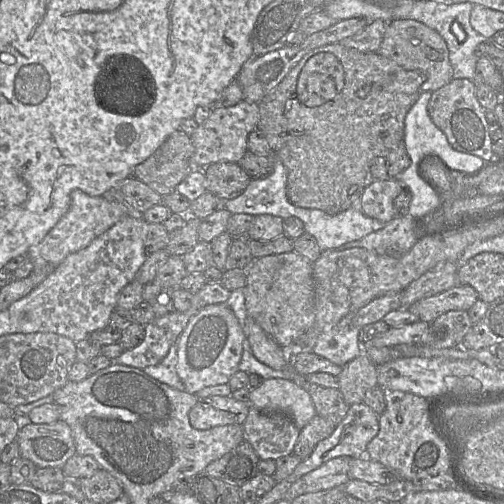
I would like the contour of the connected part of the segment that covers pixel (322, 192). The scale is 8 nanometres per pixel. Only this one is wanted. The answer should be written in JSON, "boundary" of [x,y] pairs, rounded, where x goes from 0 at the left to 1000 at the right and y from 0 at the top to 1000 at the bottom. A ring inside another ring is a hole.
{"boundary":[[[675,85],[627,95],[605,109],[567,153],[512,204],[512,254],[528,272],[542,310],[554,315],[569,337],[569,391],[573,399],[589,411],[631,415],[655,427],[679,423],[696,411],[712,413],[716,387],[734,357],[734,329],[740,317],[800,284],[806,226],[833,190],[835,169],[845,157],[847,151],[837,141],[804,139],[780,119],[748,103],[716,103]]]}

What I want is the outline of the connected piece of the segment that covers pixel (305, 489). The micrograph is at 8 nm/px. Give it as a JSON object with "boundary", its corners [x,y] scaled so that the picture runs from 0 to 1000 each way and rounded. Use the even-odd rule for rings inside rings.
{"boundary":[[[694,907],[661,909],[633,929],[599,944],[583,956],[565,978],[565,990],[579,994],[587,986],[679,962],[692,952],[690,944]]]}

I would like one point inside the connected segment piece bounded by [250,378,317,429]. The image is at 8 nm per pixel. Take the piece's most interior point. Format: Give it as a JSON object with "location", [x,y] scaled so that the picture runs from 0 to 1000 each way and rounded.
{"location":[544,784]}

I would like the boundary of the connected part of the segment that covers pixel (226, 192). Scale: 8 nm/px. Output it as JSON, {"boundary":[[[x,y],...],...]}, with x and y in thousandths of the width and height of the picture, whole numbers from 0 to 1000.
{"boundary":[[[425,323],[405,343],[411,379],[444,397],[476,389],[500,357],[474,323]]]}

